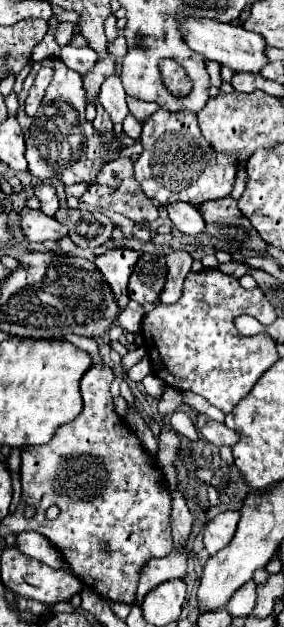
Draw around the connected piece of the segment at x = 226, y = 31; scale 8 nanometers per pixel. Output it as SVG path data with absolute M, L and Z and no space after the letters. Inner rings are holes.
M179 16L177 20L187 46L191 50L197 50L207 60L215 60L223 66L229 66L233 72L255 72L255 74L261 72L261 68L267 64L267 58L263 54L265 40L255 32L247 32L243 26L219 24L215 20L203 20L203 18L183 18L183 16Z

